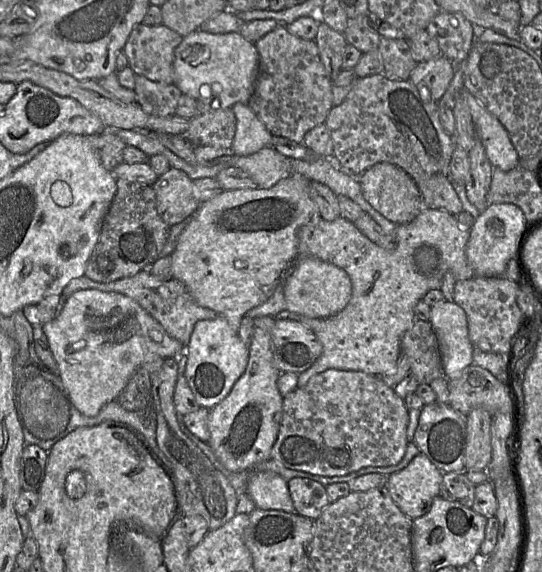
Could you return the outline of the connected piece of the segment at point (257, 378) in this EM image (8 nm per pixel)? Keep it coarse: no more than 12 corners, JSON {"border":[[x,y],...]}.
{"border":[[272,316],[210,409],[208,444],[233,472],[270,459],[283,396]]}

